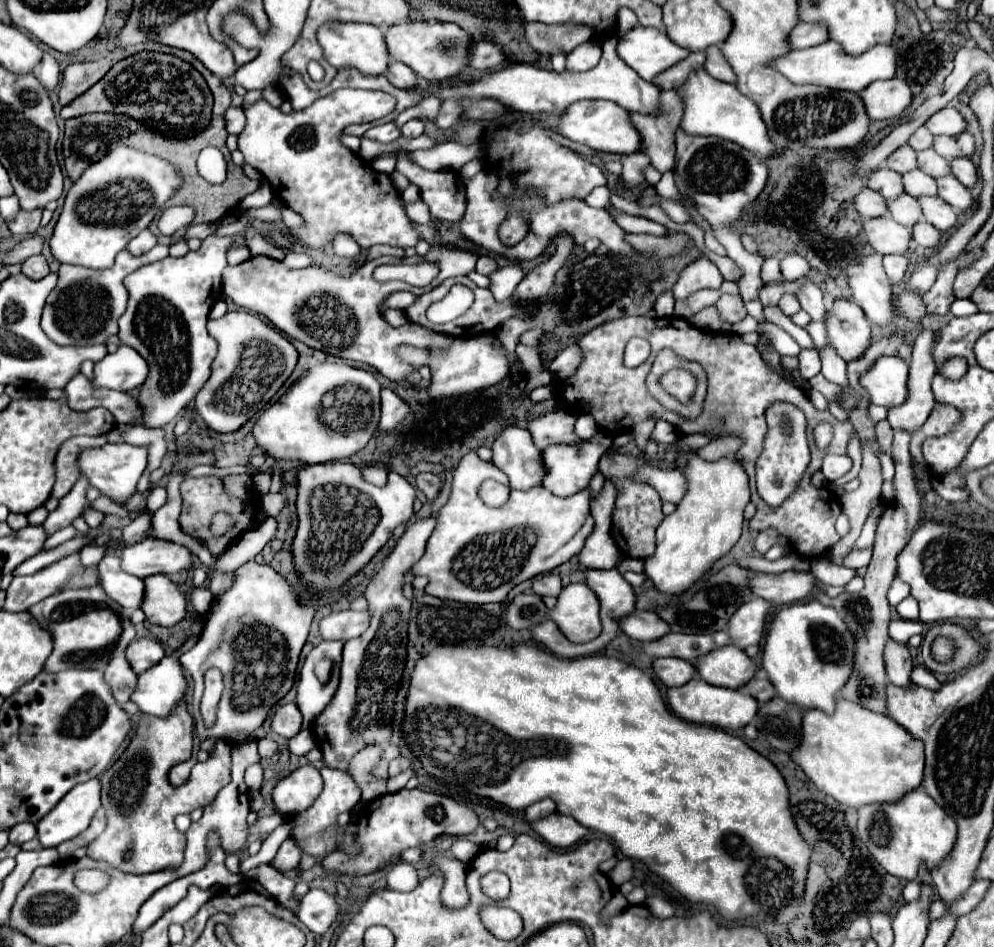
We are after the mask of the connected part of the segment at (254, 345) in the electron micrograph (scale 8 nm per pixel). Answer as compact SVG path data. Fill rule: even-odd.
M243 310L227 312L219 320L209 320L207 330L217 340L219 352L211 366L211 378L195 396L195 410L211 430L233 434L283 386L297 364L299 352L275 328Z

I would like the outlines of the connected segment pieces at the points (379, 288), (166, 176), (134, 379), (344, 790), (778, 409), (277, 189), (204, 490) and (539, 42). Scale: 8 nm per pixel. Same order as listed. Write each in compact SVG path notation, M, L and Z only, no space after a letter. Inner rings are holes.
M251 256L247 262L239 266L225 268L223 272L223 292L237 306L245 310L253 310L263 314L287 336L301 340L303 344L323 350L327 354L335 354L339 358L355 360L377 368L385 378L393 382L403 382L415 368L407 362L401 362L393 350L399 344L411 346L437 346L445 348L453 340L451 336L437 334L425 330L423 326L399 326L391 328L379 312L381 300L397 290L407 290L411 294L425 294L431 288L415 288L411 284L391 280L377 282L373 278L373 270L379 264L395 264L401 262L397 258L377 258L365 262L357 272L349 278L341 278L325 268L313 266L313 270L289 270L283 262L267 258L267 256ZM343 304L345 308L339 308Z
M119 146L93 166L71 186L61 216L57 220L51 252L61 264L77 264L87 268L113 266L115 256L127 242L149 226L157 210L181 184L177 170L151 154Z
M121 344L117 352L107 354L101 362L95 364L95 386L131 392L139 388L149 374L147 362L141 358L137 350Z
M323 766L321 768L321 776L325 782L323 792L317 796L317 800L303 812L287 816L285 820L293 824L293 840L299 844L299 848L309 854L315 856L319 860L323 860L325 856L329 856L331 852L335 852L335 842L337 842L337 816L341 812L349 812L359 800L361 800L361 790L357 788L357 784L353 782L351 776L347 776L341 770L333 770Z
M777 402L777 406L767 410L767 424L769 424L769 432L767 432L765 448L761 452L761 458L757 460L757 492L769 506L779 506L795 490L801 474L809 464L809 446L805 438L807 422L805 416L795 406ZM785 424L791 424L789 434L783 432Z
M353 88L337 90L327 98L319 98L317 104L291 114L283 114L279 108L273 110L265 100L243 106L247 126L239 134L239 150L243 152L245 162L267 178L275 196L303 216L305 228L291 230L295 238L301 238L311 248L323 248L333 240L335 232L351 234L361 248L373 244L409 248L417 244L419 234L413 230L413 224L403 210L401 196L391 186L389 176L383 174L383 182L379 182L381 176L339 142L339 134L345 126L373 122L393 108L393 96Z
M201 476L201 478L189 478L189 480L183 480L181 482L181 496L183 496L183 510L181 510L181 516L179 516L179 524L181 524L181 530L193 538L199 538L203 540L209 550L213 554L223 554L227 550L227 546L239 538L245 530L249 530L251 522L253 522L253 514L255 514L255 506L245 506L241 500L237 498L231 498L227 496L227 492L223 490L223 484L221 484L221 478L217 476ZM219 512L225 512L229 514L233 520L235 520L235 526L223 534L223 536L213 536L211 534L211 518Z
M525 22L523 24L527 42L539 54L569 54L575 46L589 42L593 38L593 28L585 24L541 24L541 22Z

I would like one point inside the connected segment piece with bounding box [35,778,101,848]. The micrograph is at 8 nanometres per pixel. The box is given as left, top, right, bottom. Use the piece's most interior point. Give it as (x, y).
(72, 815)

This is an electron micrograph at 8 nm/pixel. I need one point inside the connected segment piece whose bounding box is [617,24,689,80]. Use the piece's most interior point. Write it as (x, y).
(648, 51)

